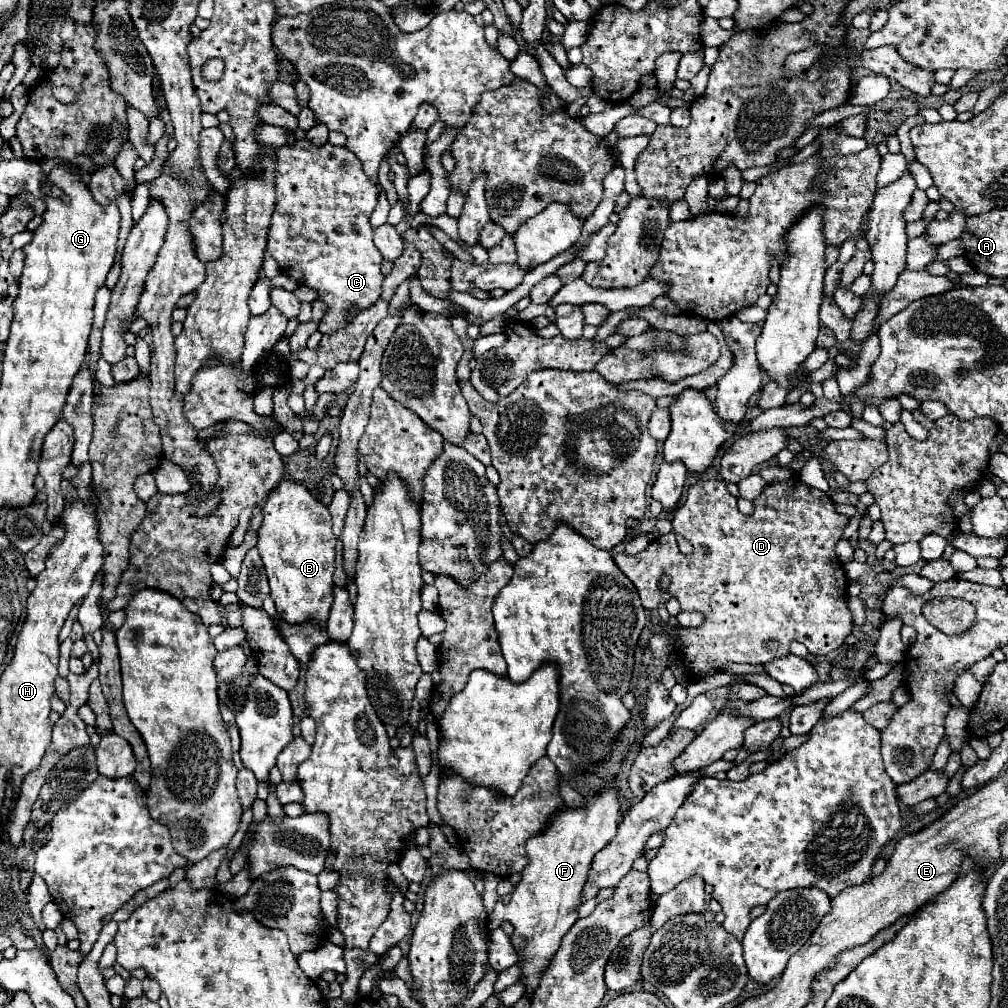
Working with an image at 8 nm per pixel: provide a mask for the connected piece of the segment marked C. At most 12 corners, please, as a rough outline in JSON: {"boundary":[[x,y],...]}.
{"boundary":[[347,147],[277,149],[267,253],[343,329],[379,299],[377,187]]}

